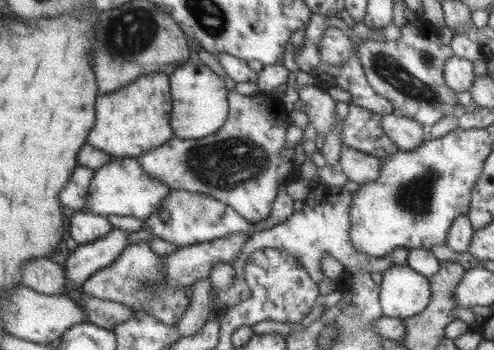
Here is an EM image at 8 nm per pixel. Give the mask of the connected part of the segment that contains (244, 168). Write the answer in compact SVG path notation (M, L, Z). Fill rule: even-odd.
M229 89L227 100L229 101L228 118L218 132L201 139L174 137L161 147L138 156L139 162L147 174L167 184L167 188L171 188L171 191L185 190L213 196L233 207L249 222L259 222L269 216L281 183L287 184L299 178L300 172L294 157L296 149L285 148L286 133L290 126L290 112L285 108L282 98L277 98L271 93L258 92L245 96L235 89Z

